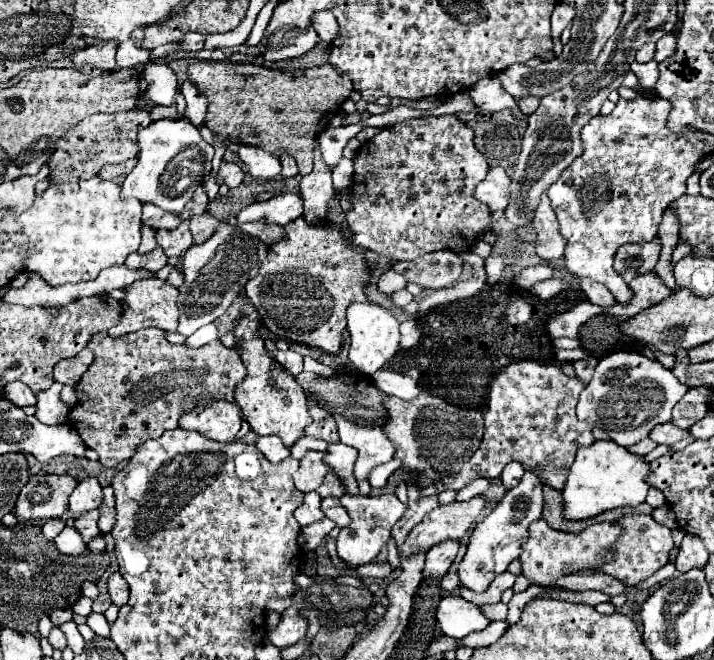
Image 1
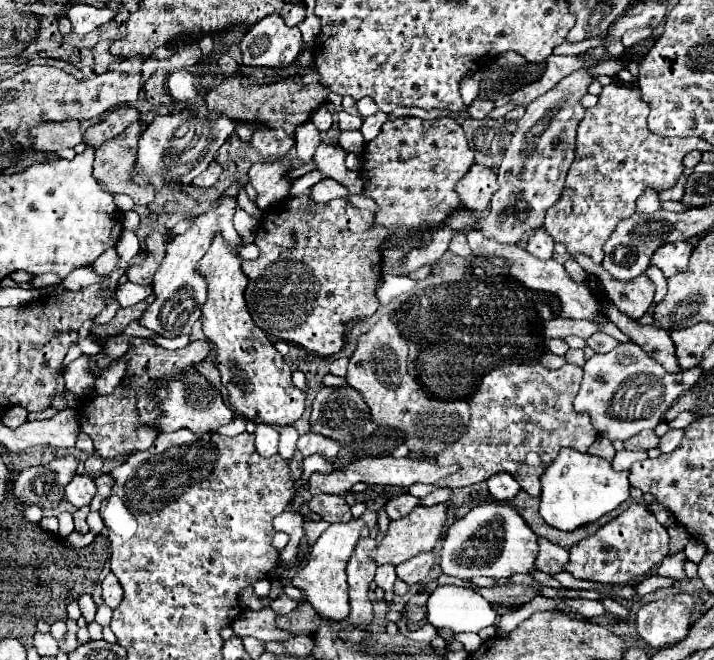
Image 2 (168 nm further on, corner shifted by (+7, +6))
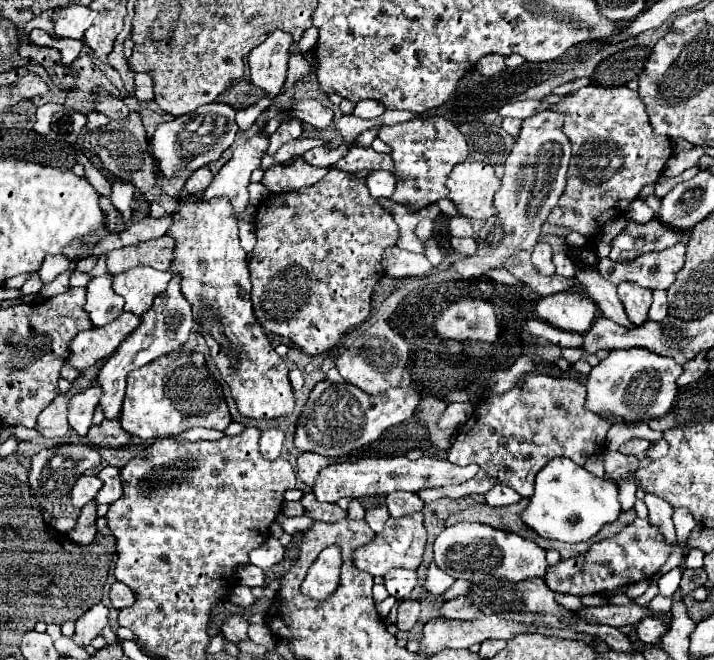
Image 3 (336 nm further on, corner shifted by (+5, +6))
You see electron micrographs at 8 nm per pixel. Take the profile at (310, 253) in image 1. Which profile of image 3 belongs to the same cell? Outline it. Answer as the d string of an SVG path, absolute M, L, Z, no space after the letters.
M331 168L319 182L315 182L313 186L307 186L307 188L299 188L299 190L293 190L293 192L285 192L285 194L271 194L267 196L259 206L257 206L257 214L255 214L255 234L257 234L257 244L251 252L251 260L249 260L249 272L251 272L251 284L253 284L253 290L251 290L251 300L253 300L253 308L255 308L255 316L259 320L259 324L263 326L263 330L267 332L275 332L283 338L289 338L297 348L301 348L303 352L311 354L311 356L317 356L317 354L323 354L331 348L335 348L339 344L339 340L351 332L355 326L359 326L361 322L365 322L369 318L369 312L371 312L371 294L373 294L373 288L377 284L377 280L385 274L383 272L383 266L381 266L381 258L383 258L383 252L391 246L397 244L399 240L399 226L395 224L391 212L387 208L383 208L367 190L367 184L365 184L365 178L363 176L355 176L355 174L349 174L349 172L343 172L343 170L337 170L337 168Z

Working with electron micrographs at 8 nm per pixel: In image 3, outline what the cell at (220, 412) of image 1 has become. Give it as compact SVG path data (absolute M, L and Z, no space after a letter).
M173 352L133 370L127 376L127 394L119 422L131 436L141 442L151 442L193 426L225 430L231 422L231 414L227 410L221 384L207 370L205 356L201 352Z

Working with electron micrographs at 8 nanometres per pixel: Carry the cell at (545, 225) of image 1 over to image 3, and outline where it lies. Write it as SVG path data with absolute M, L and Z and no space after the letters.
M543 242L535 244L531 262L533 262L533 266L537 268L537 272L543 274L543 276L553 276L553 274L555 274L555 266L553 266L553 262L551 262L551 254L553 254L553 252L551 252L551 246L549 246L549 244L543 244Z

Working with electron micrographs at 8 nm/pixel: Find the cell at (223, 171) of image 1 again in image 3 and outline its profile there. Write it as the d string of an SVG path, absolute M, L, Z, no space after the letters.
M201 166L199 170L195 170L195 174L191 174L191 178L187 178L183 194L191 196L197 192L203 192L211 184L211 180L213 180L213 174L211 174L209 166Z

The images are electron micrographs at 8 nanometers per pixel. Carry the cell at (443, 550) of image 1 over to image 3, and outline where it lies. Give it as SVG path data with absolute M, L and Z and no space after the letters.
M395 568L395 570L389 570L383 578L385 582L385 588L387 592L397 598L397 600L403 600L403 598L409 598L409 594L413 592L413 588L417 586L417 572L415 570L405 570L405 568Z

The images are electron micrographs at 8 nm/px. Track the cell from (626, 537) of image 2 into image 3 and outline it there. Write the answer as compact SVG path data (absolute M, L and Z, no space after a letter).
M635 518L635 522L625 526L617 536L593 544L587 554L565 558L559 564L549 566L543 580L547 588L557 594L573 594L579 598L585 594L601 594L639 580L649 580L665 564L669 554L671 546L665 542L659 528L649 524L649 520Z

